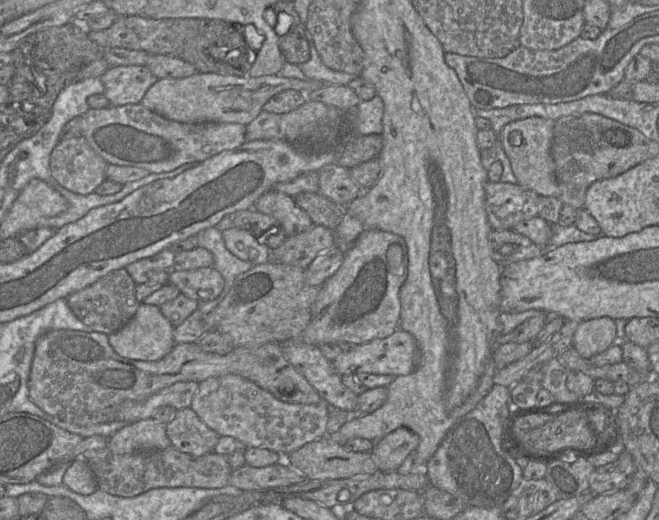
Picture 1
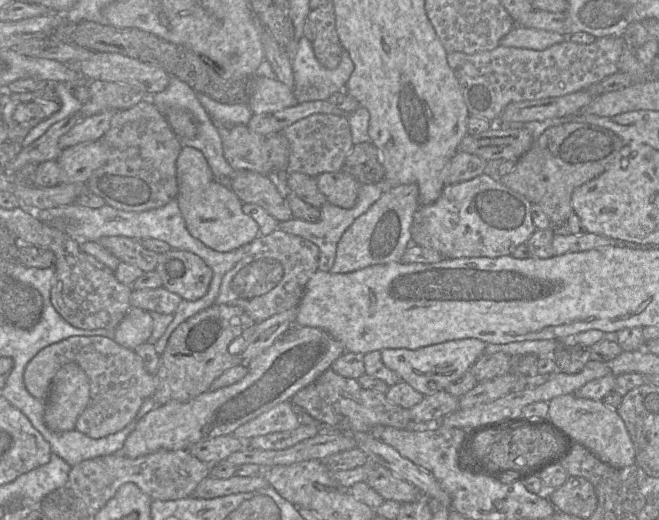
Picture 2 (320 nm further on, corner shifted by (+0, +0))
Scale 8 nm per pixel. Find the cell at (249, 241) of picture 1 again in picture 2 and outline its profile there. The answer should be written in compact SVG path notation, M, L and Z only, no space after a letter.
M182 146L176 161L178 183L177 202L188 232L207 247L229 252L249 245L259 235L255 220L242 211L242 201L219 182L203 153L195 148Z

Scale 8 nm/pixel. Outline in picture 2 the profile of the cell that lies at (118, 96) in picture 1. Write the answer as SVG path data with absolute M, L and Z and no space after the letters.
M105 111L77 123L60 137L59 147L63 150L79 143L100 140L109 129L115 112L117 111Z

